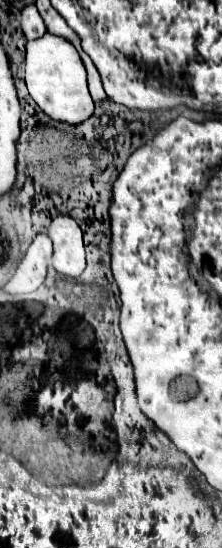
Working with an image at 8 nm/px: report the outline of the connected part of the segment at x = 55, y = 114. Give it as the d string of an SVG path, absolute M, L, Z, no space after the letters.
M45 33L37 41L27 41L25 83L33 101L55 121L79 125L93 113L93 99L87 89L87 73L83 61L73 45L63 37Z

